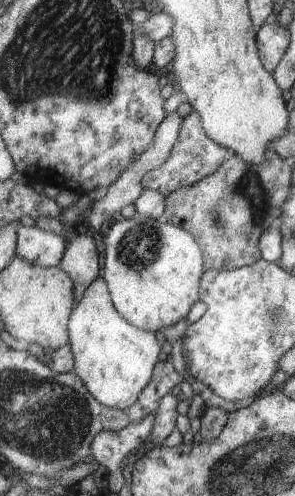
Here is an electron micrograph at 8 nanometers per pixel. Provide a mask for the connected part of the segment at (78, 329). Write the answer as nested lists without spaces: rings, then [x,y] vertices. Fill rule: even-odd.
[[[103,278],[95,280],[81,304],[77,304],[75,314],[71,316],[69,336],[77,362],[73,372],[103,406],[113,410],[131,410],[143,392],[147,392],[147,386],[153,384],[155,368],[161,364],[161,336],[131,324],[123,314],[119,314]]]

